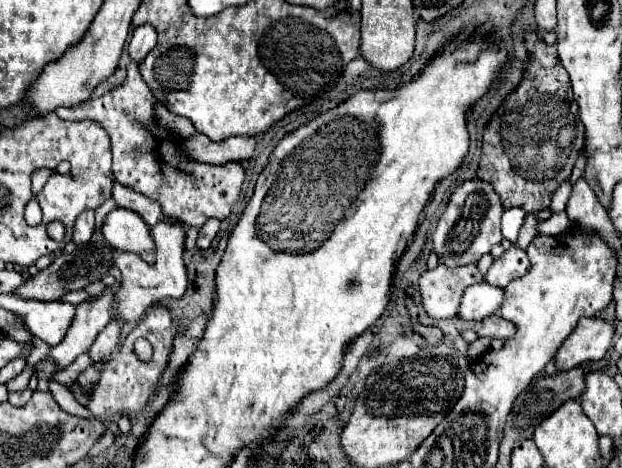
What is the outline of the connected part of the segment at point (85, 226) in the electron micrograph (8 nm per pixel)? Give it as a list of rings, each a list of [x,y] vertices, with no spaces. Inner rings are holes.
[[[85,211],[79,215],[79,219],[75,221],[75,229],[73,229],[73,243],[77,245],[85,245],[95,229],[95,213],[93,211]]]

